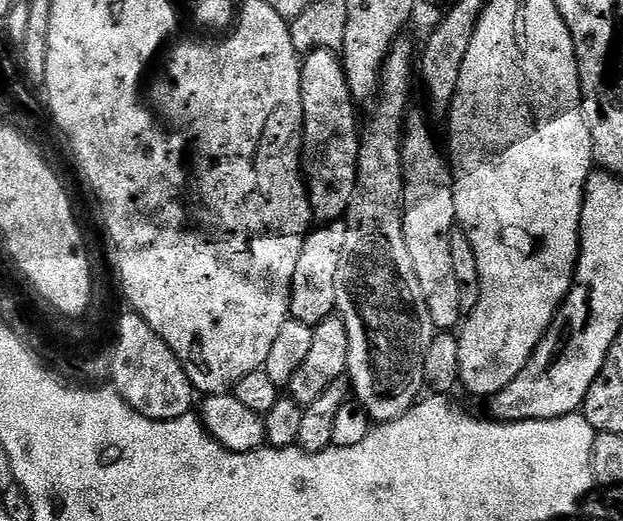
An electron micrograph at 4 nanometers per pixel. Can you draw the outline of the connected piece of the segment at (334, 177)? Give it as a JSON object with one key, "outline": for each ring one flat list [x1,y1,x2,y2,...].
{"outline":[[314,50,307,53,303,57,300,66,300,89,302,90,302,106,304,107,304,151,302,153,302,171,305,181,308,185,308,201,312,207,313,221,319,222,321,225,332,223,333,220,344,220,348,215,348,208,352,204,352,195,356,189,356,164,360,161,360,137,358,124,356,128,356,108,357,101,352,99,350,94,350,86,346,82,346,74,344,73,344,65,341,57,337,53,330,50]]}

